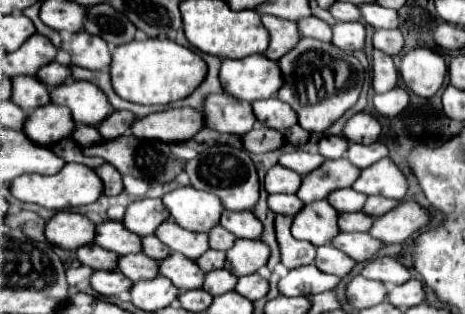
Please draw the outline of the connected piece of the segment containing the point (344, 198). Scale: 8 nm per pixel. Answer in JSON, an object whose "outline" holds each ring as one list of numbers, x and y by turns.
{"outline":[[337,189,337,191,331,191,331,193,327,195,327,201,329,201,339,213,343,213,343,211,361,211,365,199,367,199,367,195,357,193,357,191,353,191,353,189]]}

